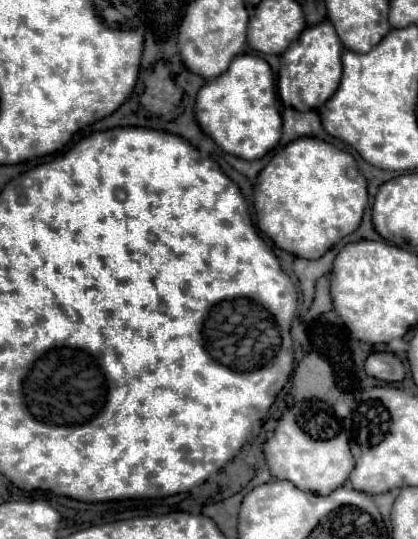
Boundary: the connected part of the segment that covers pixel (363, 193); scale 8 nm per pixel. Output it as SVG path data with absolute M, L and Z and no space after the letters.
M297 138L289 142L281 152L277 152L271 162L259 172L253 196L259 230L269 236L281 250L315 260L321 258L343 236L359 228L363 210L367 206L367 184L359 172L355 158L349 152L339 150L337 146L327 144L319 138Z

